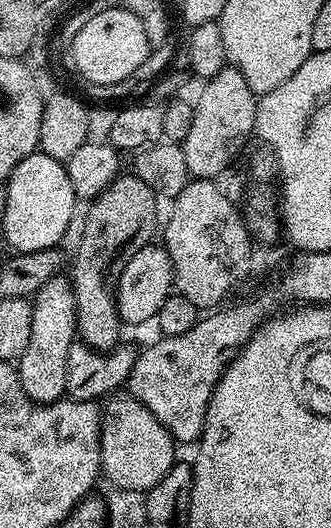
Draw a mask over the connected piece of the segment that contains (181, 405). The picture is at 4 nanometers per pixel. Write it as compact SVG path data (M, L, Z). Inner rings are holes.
M259 295L252 301L226 308L207 312L192 328L184 331L184 335L158 339L155 345L143 348L134 360L129 392L167 428L175 442L194 443L201 437L206 408L222 373L264 320L263 300Z

